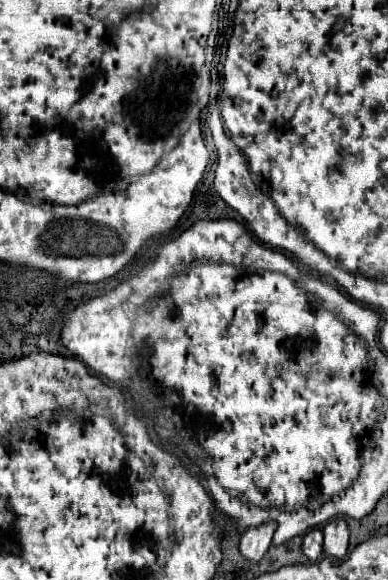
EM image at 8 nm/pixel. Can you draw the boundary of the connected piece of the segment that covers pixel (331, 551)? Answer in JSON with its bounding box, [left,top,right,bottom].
[323,518,349,560]

